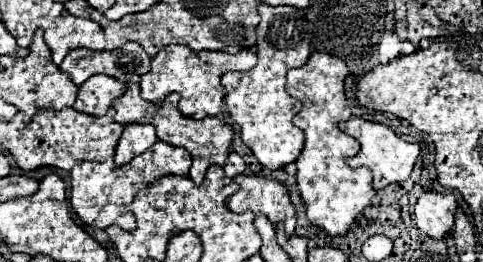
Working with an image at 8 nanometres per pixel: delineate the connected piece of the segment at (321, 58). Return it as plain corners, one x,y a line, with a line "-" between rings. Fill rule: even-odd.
313,53
307,65
289,69
285,89
291,97
297,97
303,107
293,117
293,123
303,129
305,145
297,157
297,189
307,209
307,219
329,235
345,235
355,223
357,215
371,203
377,193
371,185
369,171
357,171
347,165
347,159
359,153
359,141
345,135
337,123
351,117
347,107
343,81
347,77
347,65
329,53

